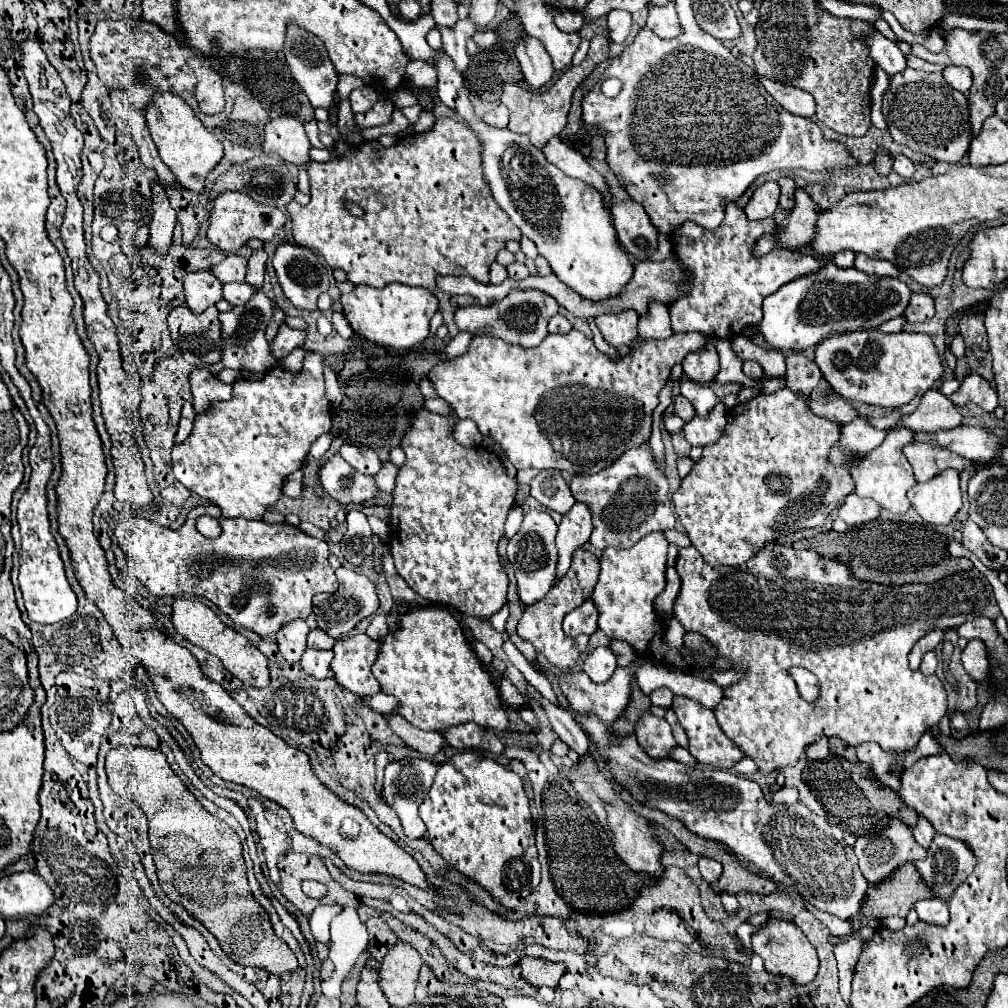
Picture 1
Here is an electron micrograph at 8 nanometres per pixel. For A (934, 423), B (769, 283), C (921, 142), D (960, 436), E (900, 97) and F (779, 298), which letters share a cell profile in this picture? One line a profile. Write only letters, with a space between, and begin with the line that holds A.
A
B
C E
D
F

